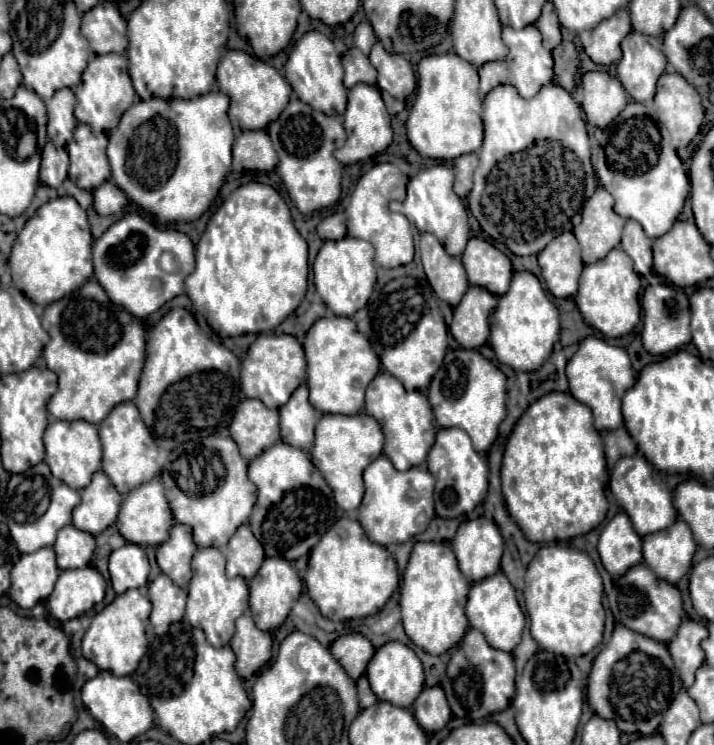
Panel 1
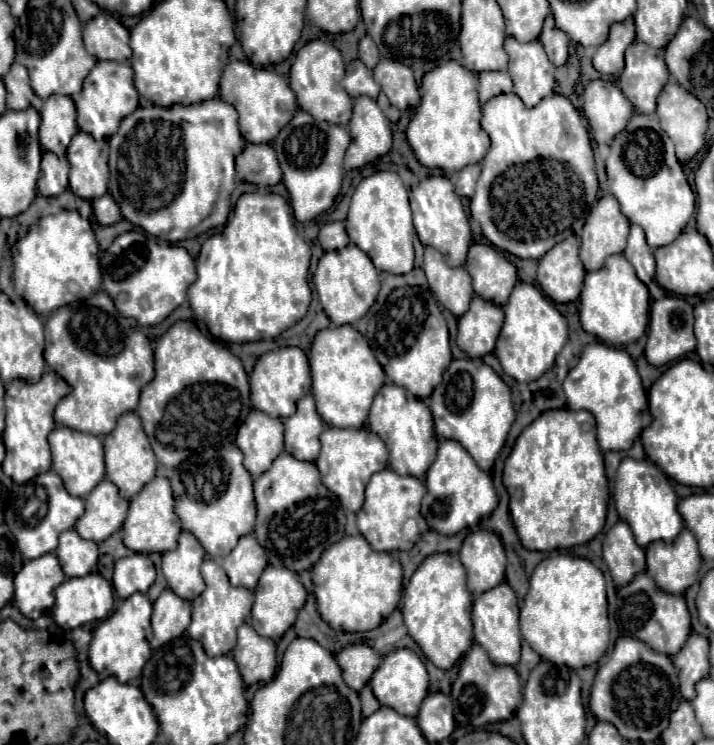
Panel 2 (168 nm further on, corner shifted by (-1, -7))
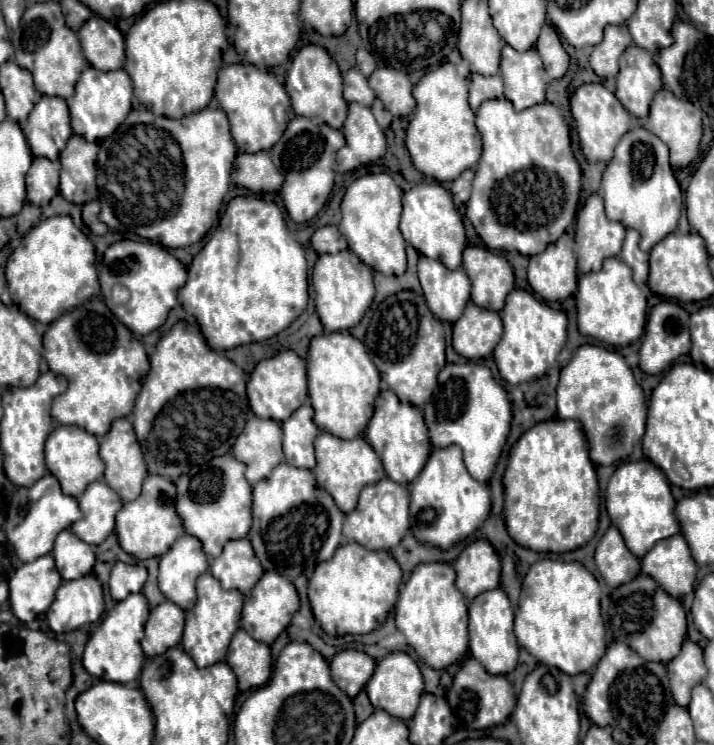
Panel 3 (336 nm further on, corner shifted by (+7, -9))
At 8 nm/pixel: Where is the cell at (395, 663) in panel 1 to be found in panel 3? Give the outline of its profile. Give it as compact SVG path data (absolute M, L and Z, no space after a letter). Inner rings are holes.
M390 653L384 659L380 659L376 663L376 671L370 677L368 685L366 685L366 693L372 701L374 707L384 709L386 713L390 713L392 717L398 717L402 721L410 721L414 717L414 711L418 707L420 695L424 693L424 681L422 681L422 673L416 665L416 661L406 655L406 653Z

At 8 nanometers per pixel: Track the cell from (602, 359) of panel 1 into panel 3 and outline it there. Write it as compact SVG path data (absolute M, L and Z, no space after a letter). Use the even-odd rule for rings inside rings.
M582 345L560 371L556 415L558 419L574 419L582 423L594 465L614 465L628 459L634 445L644 435L646 411L644 391L636 383L624 357L616 351L608 351L600 345Z

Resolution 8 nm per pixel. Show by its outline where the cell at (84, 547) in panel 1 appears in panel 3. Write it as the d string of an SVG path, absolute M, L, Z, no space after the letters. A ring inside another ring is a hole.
M70 529L62 531L56 537L52 555L56 559L56 567L64 581L92 573L92 567L96 561L94 549L88 543L80 541Z

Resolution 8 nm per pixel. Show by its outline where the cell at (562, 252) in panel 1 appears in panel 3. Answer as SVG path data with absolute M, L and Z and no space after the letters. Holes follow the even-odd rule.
M568 233L548 245L544 253L530 257L528 283L544 301L566 299L576 293L576 255L574 241Z

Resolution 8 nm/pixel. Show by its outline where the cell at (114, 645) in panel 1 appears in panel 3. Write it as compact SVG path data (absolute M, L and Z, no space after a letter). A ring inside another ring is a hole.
M132 593L132 597L126 597L124 601L116 603L116 607L106 613L100 627L92 633L92 637L86 643L82 657L86 671L94 677L114 683L130 683L138 679L140 669L146 661L141 641L144 638L144 621L148 621L148 613L150 605L142 593Z

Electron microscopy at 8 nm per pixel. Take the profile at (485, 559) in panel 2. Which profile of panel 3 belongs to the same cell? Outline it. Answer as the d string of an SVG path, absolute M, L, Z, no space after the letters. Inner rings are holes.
M474 541L472 545L468 545L460 553L460 557L452 565L454 565L456 575L458 575L456 585L458 585L458 589L464 593L464 597L468 601L472 601L480 593L490 591L490 589L496 589L500 585L500 559L498 559L494 547L488 541Z

